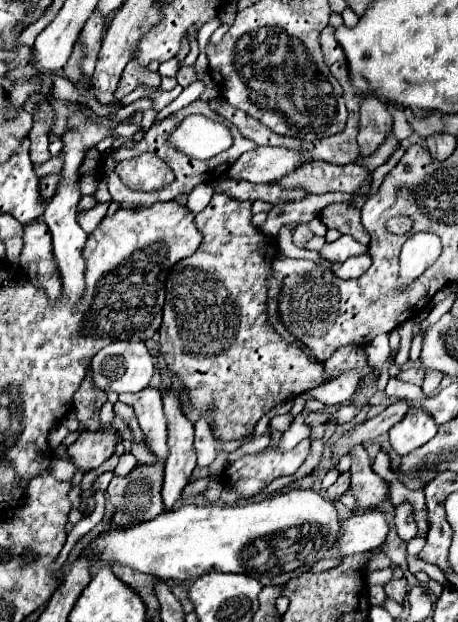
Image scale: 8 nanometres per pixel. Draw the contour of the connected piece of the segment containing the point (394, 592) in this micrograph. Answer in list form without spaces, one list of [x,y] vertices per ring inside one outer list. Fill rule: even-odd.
[[[404,576],[398,578],[398,580],[390,580],[386,584],[386,596],[392,598],[392,600],[396,600],[398,604],[404,602],[406,594],[408,594],[408,584],[406,584],[406,578]]]

